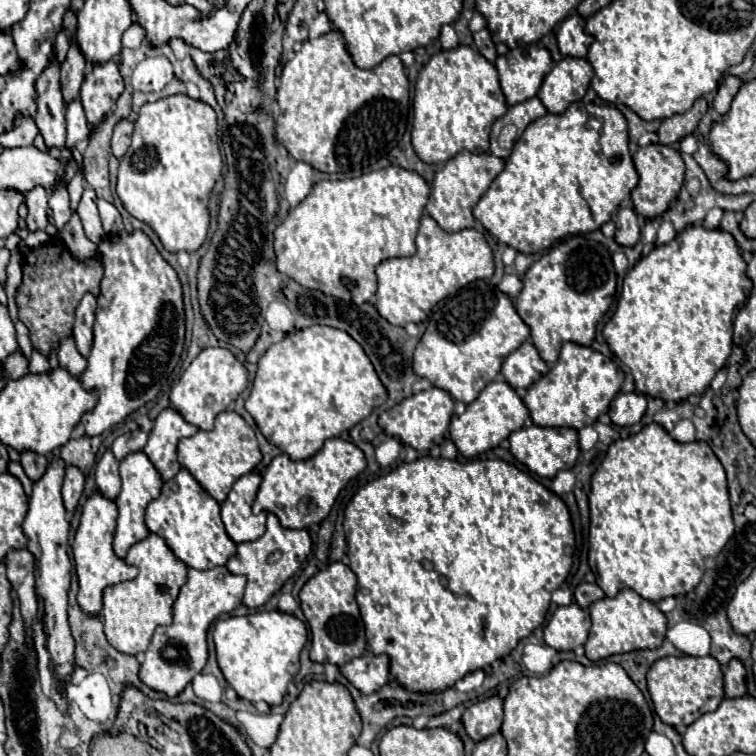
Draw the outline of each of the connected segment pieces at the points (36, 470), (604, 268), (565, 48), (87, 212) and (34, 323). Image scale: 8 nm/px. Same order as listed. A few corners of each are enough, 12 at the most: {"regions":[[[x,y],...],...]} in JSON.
{"regions":[[[20,452],[20,464],[32,482],[44,474],[46,456]],[[570,236],[528,268],[516,310],[540,358],[590,346],[614,302],[610,250]],[[570,14],[558,28],[562,56],[584,58],[594,42],[586,20]],[[92,188],[84,190],[76,214],[86,238],[104,238]],[[58,240],[30,250],[16,294],[42,354],[72,334],[74,310],[100,290],[100,262]]]}

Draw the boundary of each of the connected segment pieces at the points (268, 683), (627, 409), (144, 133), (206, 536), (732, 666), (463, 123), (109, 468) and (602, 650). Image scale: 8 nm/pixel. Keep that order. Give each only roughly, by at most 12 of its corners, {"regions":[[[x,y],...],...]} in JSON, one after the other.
{"regions":[[[280,610],[214,626],[218,666],[240,698],[282,702],[308,640]],[[618,392],[608,416],[618,426],[640,422],[648,396]],[[144,104],[116,190],[168,252],[206,240],[214,108]],[[186,468],[148,504],[146,526],[186,566],[236,552],[218,502]],[[734,658],[724,666],[726,698],[746,694],[744,664]],[[442,50],[416,80],[412,146],[428,164],[488,152],[508,104],[492,62]],[[106,450],[96,464],[98,492],[114,500],[120,492],[118,460]],[[632,588],[590,606],[594,662],[658,648],[666,616]]]}

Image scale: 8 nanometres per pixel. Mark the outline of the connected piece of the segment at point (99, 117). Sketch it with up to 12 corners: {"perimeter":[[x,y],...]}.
{"perimeter":[[114,60],[94,64],[80,100],[96,128],[124,82]]}

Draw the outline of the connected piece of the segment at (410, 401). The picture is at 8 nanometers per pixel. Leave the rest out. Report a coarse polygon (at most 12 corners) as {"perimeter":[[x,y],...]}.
{"perimeter":[[432,386],[382,412],[388,436],[428,452],[444,440],[452,396]]}

